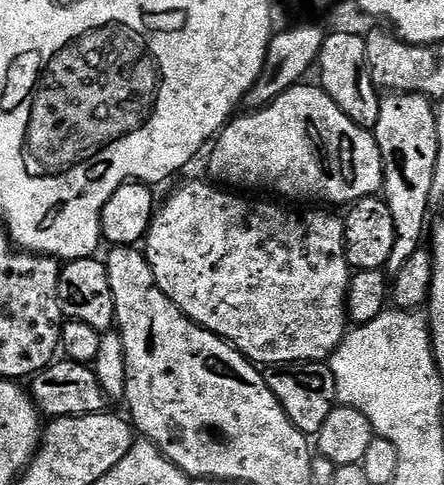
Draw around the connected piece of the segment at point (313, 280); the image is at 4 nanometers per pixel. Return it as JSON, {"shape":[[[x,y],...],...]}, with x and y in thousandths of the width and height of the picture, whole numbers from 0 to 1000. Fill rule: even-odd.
{"shape":[[[477,373],[426,375],[408,384],[372,419],[360,419],[347,439],[345,458],[336,464],[322,493],[322,522],[349,569],[354,590],[399,633],[428,656],[441,672],[491,689],[507,705],[518,705],[543,732],[572,751],[590,757],[633,755],[640,746],[732,746],[764,718],[782,687],[782,641],[777,612],[786,600],[791,551],[777,526],[777,460],[766,447],[739,441],[732,429],[696,429],[685,441],[678,433],[642,435],[615,416],[568,416],[568,406],[518,396]]]}

